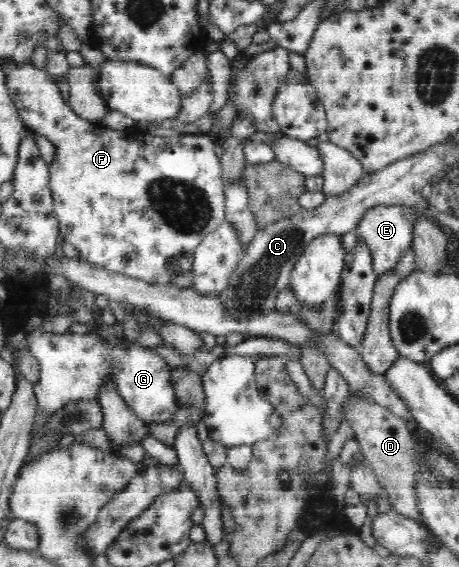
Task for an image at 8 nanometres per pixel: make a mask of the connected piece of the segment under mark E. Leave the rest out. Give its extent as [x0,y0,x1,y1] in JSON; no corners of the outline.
[355,204,414,277]

